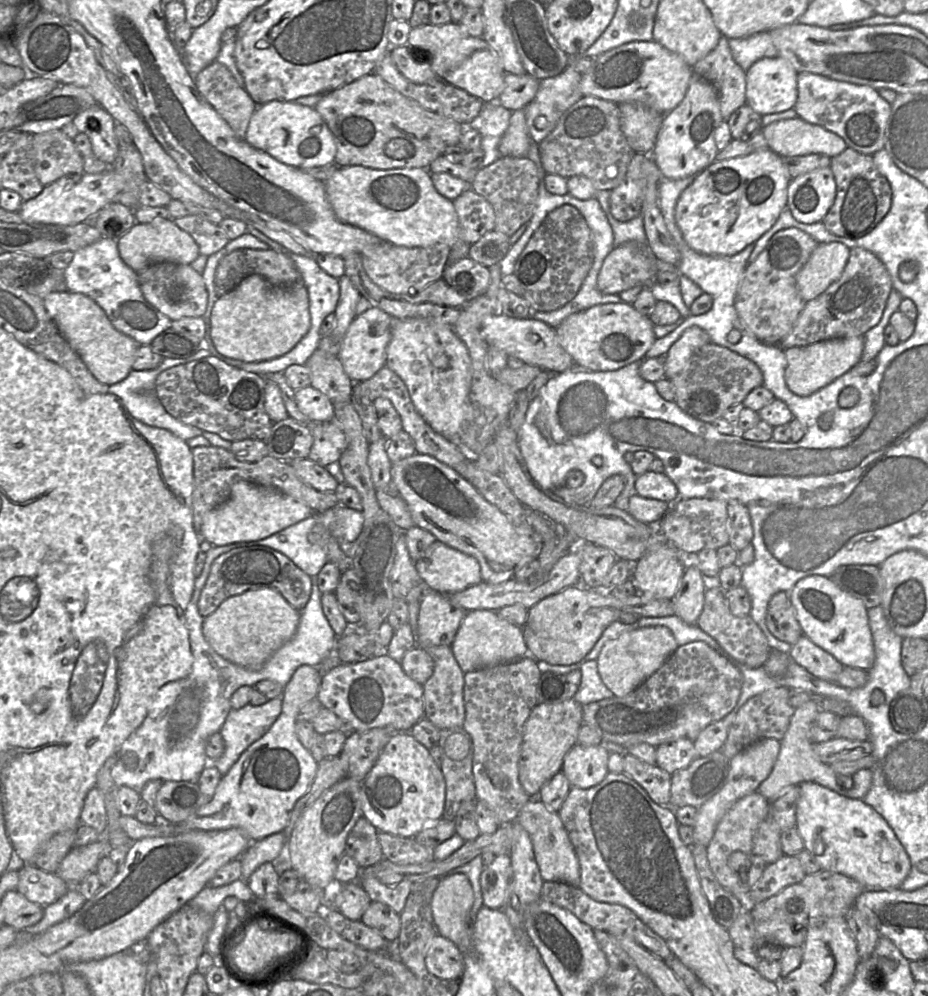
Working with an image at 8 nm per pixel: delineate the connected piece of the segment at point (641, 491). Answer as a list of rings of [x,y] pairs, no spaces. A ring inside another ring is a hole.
[[[646,471],[636,478],[635,488],[637,494],[643,498],[670,504],[677,502],[677,486],[665,473]]]

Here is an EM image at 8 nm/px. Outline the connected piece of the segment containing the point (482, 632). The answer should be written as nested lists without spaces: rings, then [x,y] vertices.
[[[493,610],[466,612],[450,647],[464,673],[508,663],[528,654],[522,627],[502,619]]]

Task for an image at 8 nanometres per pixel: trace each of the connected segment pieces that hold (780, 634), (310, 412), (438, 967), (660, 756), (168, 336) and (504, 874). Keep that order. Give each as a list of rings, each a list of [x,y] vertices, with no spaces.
[[[789,600],[781,608],[768,608],[766,625],[777,639],[791,645],[795,644],[803,635],[795,609]]]
[[[310,385],[295,391],[295,401],[299,410],[307,416],[311,424],[334,419],[332,401]]]
[[[437,934],[425,956],[428,971],[443,979],[460,979],[464,972],[464,953],[447,938]]]
[[[679,738],[656,747],[656,765],[670,775],[687,767],[697,758],[694,743]]]
[[[168,328],[156,336],[150,346],[163,358],[186,358],[199,350],[200,342],[193,341],[188,334]]]
[[[510,855],[495,856],[493,862],[485,866],[480,875],[483,905],[492,909],[502,909],[510,880]]]

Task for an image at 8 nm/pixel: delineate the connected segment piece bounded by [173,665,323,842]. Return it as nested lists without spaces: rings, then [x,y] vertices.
[[[302,665],[292,676],[282,695],[282,712],[266,734],[252,743],[239,757],[227,774],[222,776],[212,799],[200,807],[197,812],[184,822],[173,825],[187,826],[191,830],[226,830],[238,828],[252,841],[283,832],[289,824],[290,815],[296,803],[313,784],[319,763],[306,749],[296,734],[295,725],[300,708],[317,697],[320,689],[322,672],[319,667]]]

